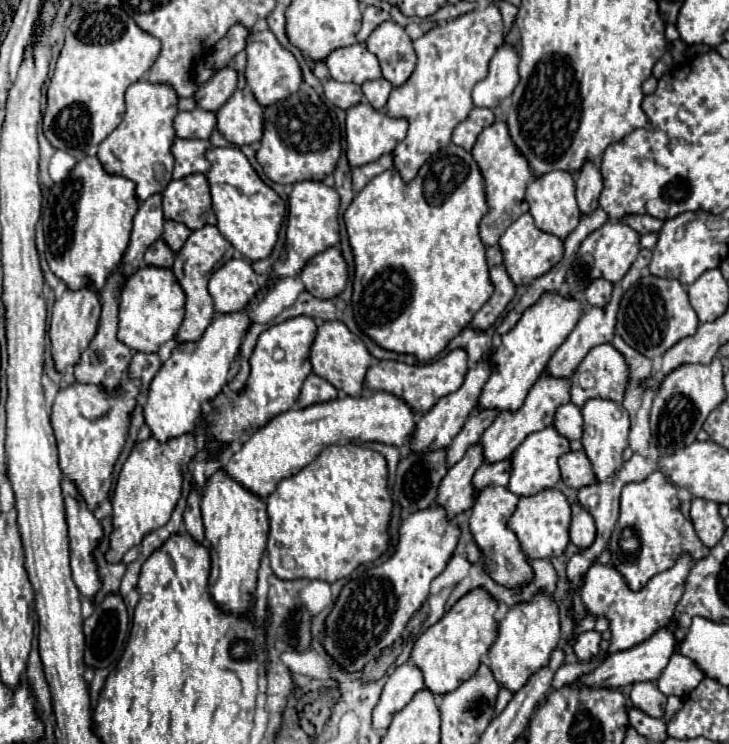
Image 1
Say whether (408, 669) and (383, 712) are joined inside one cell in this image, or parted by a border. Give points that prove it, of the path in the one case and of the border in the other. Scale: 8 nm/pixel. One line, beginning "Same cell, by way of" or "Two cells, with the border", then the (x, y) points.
Same cell, by way of (391, 695)

